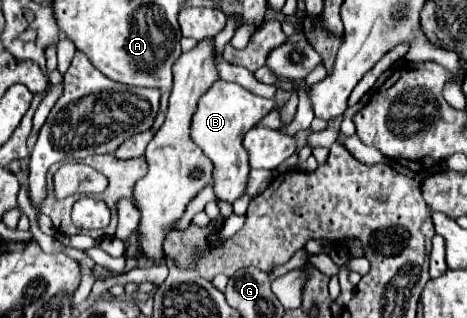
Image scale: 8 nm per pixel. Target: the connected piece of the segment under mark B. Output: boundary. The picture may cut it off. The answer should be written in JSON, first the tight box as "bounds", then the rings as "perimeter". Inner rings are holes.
{"bounds":[191,79,276,203],"perimeter":[[[217,79],[199,99],[197,111],[191,121],[191,139],[203,149],[203,153],[213,161],[213,183],[215,183],[215,195],[217,199],[233,203],[237,197],[245,193],[249,163],[247,153],[241,145],[243,135],[261,119],[265,117],[276,105],[274,98],[264,98],[251,93],[247,89],[229,83],[223,79]]]}

